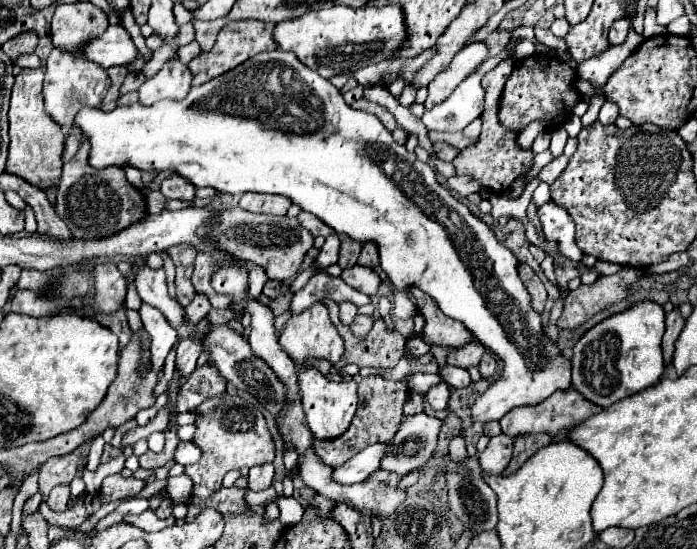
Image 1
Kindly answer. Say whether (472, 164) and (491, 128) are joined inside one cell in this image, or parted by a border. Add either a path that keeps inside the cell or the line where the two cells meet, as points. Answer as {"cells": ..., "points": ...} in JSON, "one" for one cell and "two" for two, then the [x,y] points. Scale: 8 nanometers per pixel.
{"cells":"one","points":[[484,146]]}

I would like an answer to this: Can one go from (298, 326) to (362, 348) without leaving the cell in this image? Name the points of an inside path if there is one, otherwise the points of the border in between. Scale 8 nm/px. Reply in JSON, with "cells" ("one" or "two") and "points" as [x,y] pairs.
{"cells":"two","points":[[322,302],[329,310],[330,319],[338,330],[340,337],[344,340],[345,345],[342,358],[333,366]]}

